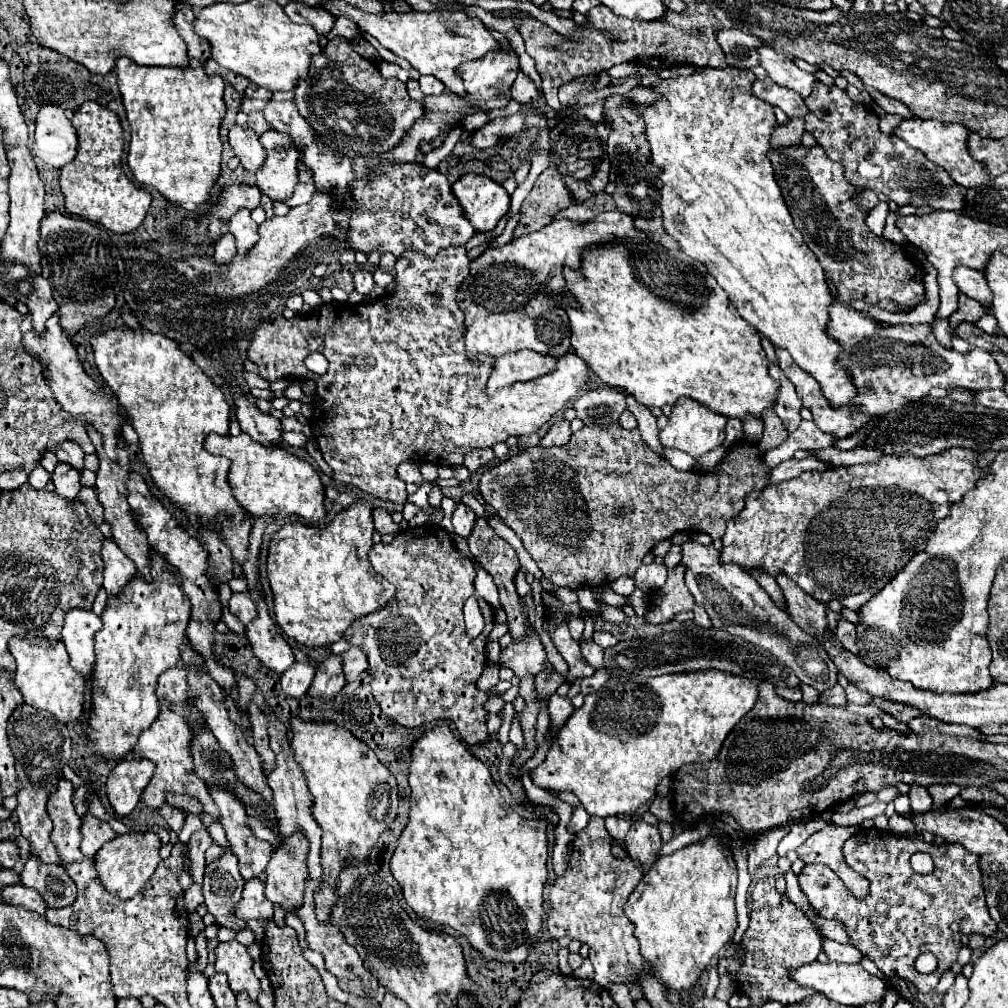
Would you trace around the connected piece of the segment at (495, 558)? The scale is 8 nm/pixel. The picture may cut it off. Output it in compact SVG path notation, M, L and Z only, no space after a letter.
M478 519L470 537L468 537L468 545L470 545L470 551L474 555L474 559L492 575L496 587L498 587L498 593L500 593L500 605L502 609L506 611L508 619L506 619L506 625L508 625L508 633L512 635L514 641L522 641L526 637L526 631L530 627L524 611L522 611L522 605L520 605L520 595L516 593L516 587L514 587L514 577L520 569L520 561L516 557L516 551L512 549L512 545L508 545L502 537L498 537L494 533L494 529L484 521L484 519Z

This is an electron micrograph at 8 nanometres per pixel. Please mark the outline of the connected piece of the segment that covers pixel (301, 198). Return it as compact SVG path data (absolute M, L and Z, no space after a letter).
M302 157L298 161L298 185L294 187L294 193L284 201L288 207L298 207L298 205L304 205L312 199L314 195L314 179L312 179L312 173L310 169L306 169L306 165L302 165Z

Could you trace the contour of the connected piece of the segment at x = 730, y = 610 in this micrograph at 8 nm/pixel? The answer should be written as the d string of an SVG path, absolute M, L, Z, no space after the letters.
M686 541L682 545L682 565L686 565L686 587L694 595L696 603L706 609L714 627L726 629L730 635L738 635L758 647L768 649L782 663L786 663L802 683L814 687L818 693L826 693L838 683L838 669L830 661L824 647L818 645L812 635L802 631L784 609L776 607L770 595L748 573L744 573L742 567L736 567L734 563L721 563L722 569L720 551L712 545L706 547L696 541Z

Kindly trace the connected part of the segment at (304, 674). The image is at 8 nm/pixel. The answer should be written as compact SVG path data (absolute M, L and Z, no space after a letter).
M312 659L304 663L294 663L290 669L286 669L286 673L282 673L282 679L280 679L282 691L294 699L306 695L314 673L316 673L316 663Z

